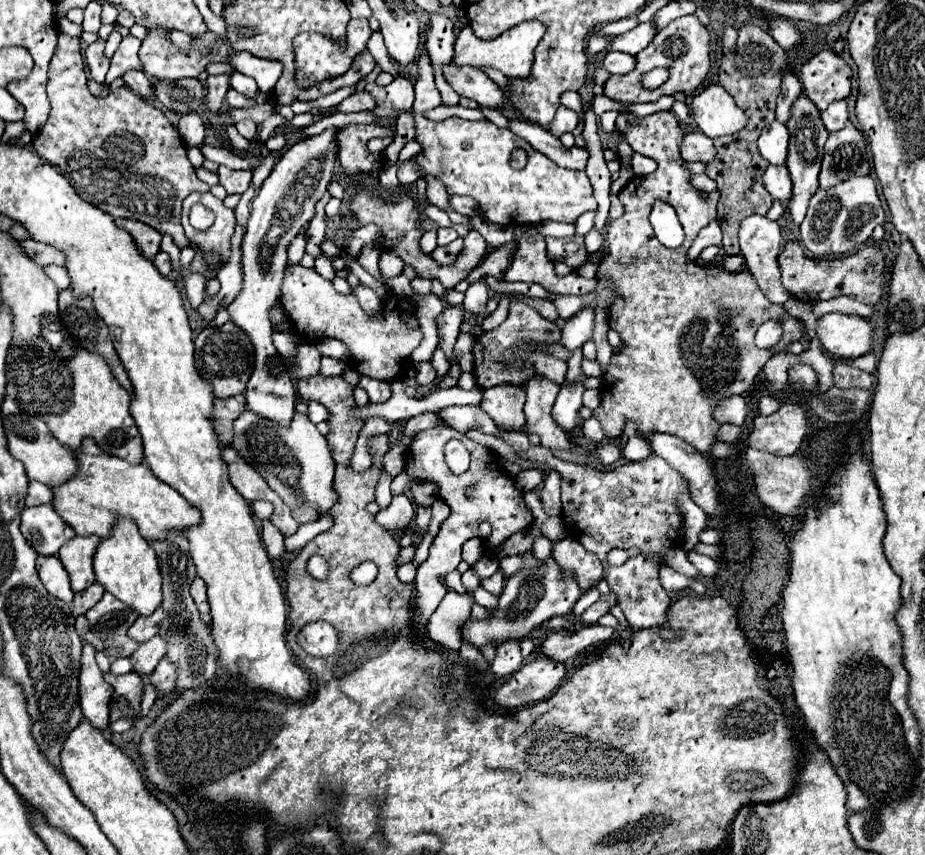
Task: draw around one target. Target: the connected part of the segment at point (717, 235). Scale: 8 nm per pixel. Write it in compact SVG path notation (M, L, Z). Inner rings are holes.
M712 221L710 225L706 225L706 227L698 233L696 241L692 243L692 247L690 247L690 251L688 251L688 259L690 259L690 261L696 261L696 259L700 257L700 251L702 251L704 247L708 247L708 245L720 245L720 241L722 241L720 225L718 225L716 221Z

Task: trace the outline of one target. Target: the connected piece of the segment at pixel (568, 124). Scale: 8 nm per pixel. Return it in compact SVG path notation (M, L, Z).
M560 107L558 113L556 113L556 117L554 117L554 121L552 121L552 125L550 125L548 129L550 129L552 135L560 137L560 135L566 133L566 131L573 131L577 124L577 114L570 109L566 109L566 107Z

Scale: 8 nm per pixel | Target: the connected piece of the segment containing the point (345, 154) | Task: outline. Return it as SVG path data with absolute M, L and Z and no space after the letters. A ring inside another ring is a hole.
M351 124L338 129L338 133L336 133L338 159L348 175L376 171L378 155L368 153L366 143L372 138L384 136L394 137L394 132L388 125ZM380 126L383 127L383 130L380 130Z

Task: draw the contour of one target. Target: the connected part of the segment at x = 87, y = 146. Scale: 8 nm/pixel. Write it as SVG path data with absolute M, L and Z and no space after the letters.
M58 33L58 45L48 69L46 91L52 111L46 125L38 133L34 133L32 149L44 161L58 167L62 175L68 179L68 183L74 187L74 191L88 203L100 207L112 217L136 219L154 227L160 233L168 233L178 247L190 245L180 225L182 201L192 191L208 191L210 185L204 185L196 177L194 167L188 161L182 137L178 135L176 127L166 119L166 115L150 101L136 97L136 93L132 93L132 89L128 87L116 89L104 99L94 97L88 91L88 77L80 55L80 41L64 33Z

